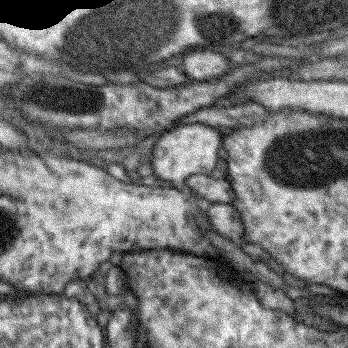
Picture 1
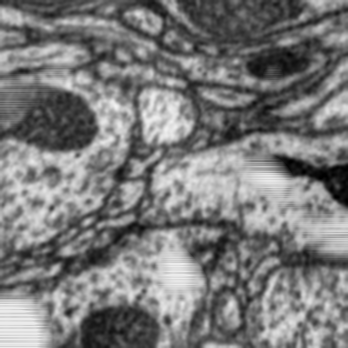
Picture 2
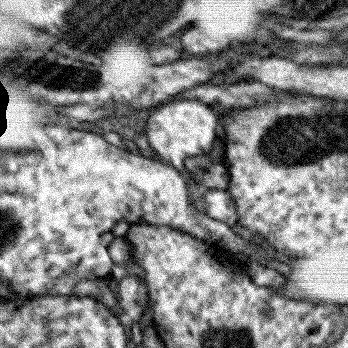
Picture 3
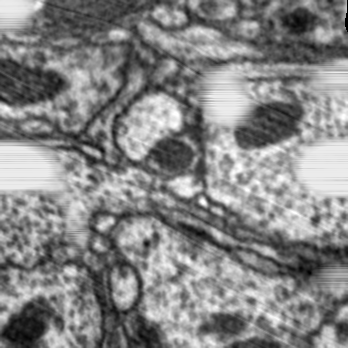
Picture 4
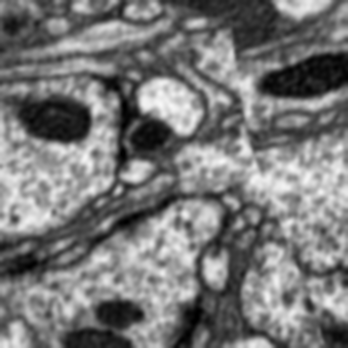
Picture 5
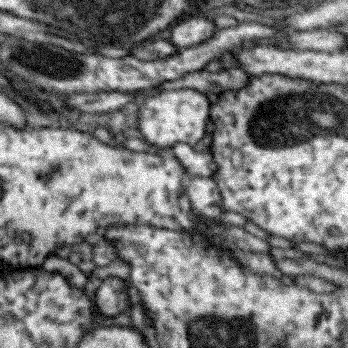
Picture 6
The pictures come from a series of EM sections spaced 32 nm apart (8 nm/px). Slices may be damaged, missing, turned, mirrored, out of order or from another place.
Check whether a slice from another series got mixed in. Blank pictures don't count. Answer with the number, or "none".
none

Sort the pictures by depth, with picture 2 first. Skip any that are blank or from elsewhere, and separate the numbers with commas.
2, 6, 1, 3, 5, 4

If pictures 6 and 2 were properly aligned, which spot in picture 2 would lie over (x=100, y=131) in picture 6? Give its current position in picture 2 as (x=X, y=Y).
(x=236, y=128)

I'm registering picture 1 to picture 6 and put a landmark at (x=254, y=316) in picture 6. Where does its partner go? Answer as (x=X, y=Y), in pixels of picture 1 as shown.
(x=267, y=347)

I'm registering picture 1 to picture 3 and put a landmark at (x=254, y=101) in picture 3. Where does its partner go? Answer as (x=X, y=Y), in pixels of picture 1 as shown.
(x=253, y=122)

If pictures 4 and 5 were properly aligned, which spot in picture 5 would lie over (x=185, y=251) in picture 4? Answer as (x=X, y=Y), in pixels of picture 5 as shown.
(x=145, y=237)

